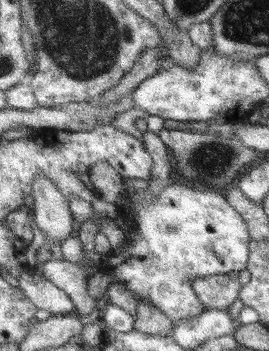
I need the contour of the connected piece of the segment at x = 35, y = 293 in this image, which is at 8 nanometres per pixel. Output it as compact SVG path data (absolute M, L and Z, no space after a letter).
M33 268L18 276L19 288L26 298L40 310L46 310L53 315L66 315L75 312L75 304L66 292L46 280L41 273Z

